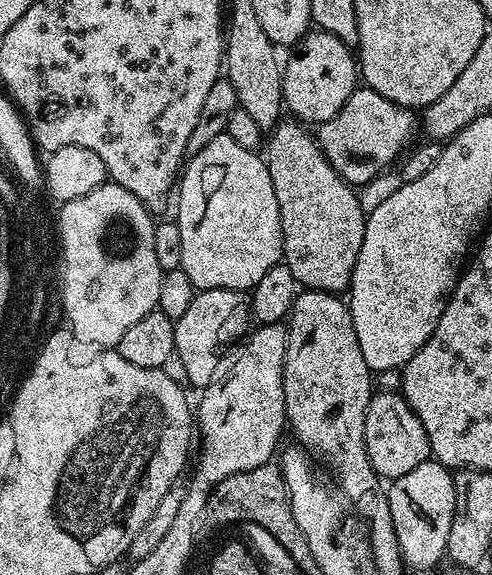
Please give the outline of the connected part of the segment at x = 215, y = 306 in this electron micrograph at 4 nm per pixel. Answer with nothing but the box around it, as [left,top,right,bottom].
[174,288,251,388]

